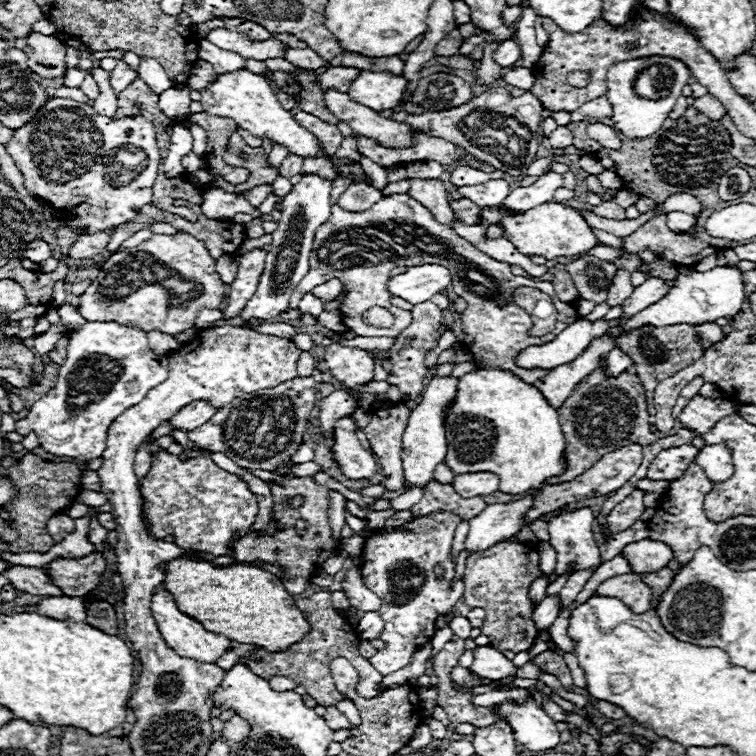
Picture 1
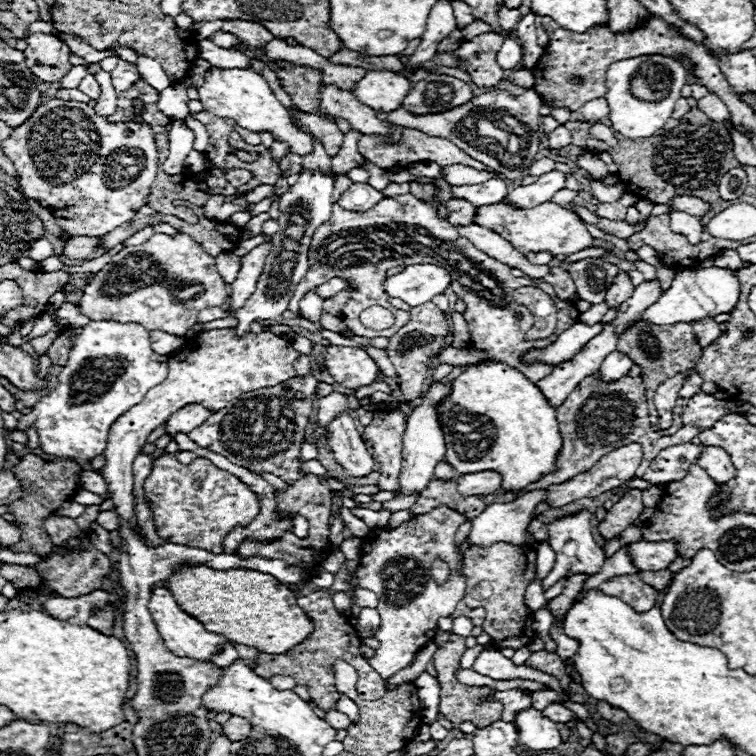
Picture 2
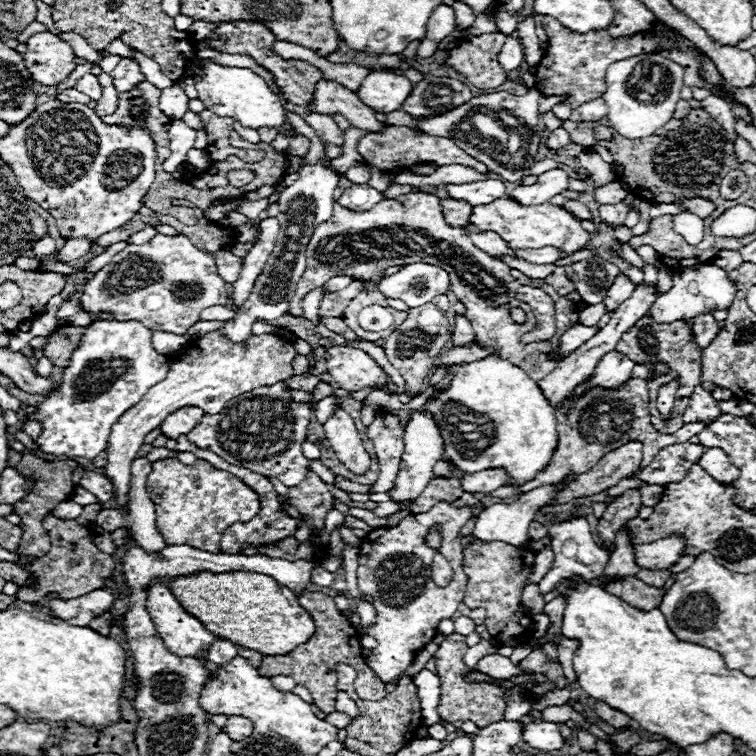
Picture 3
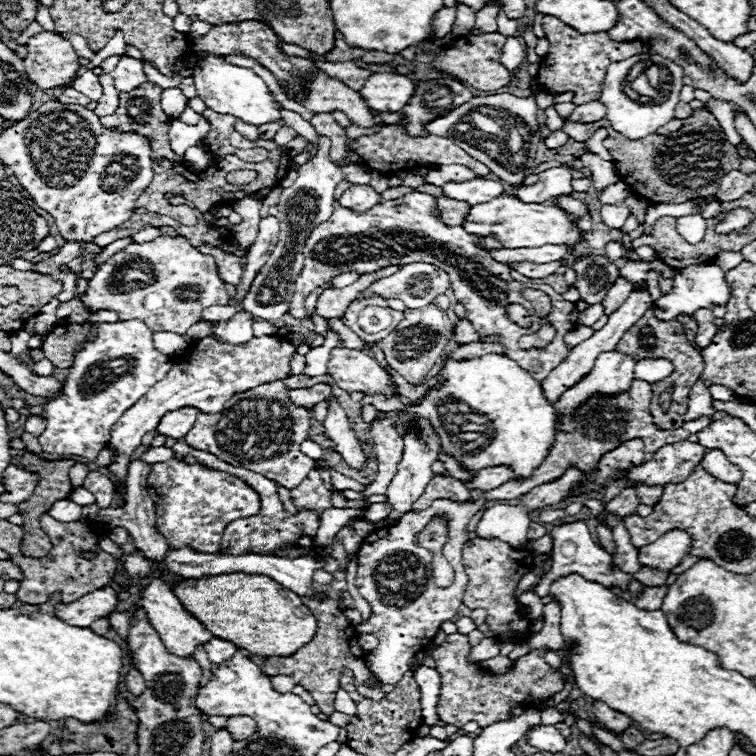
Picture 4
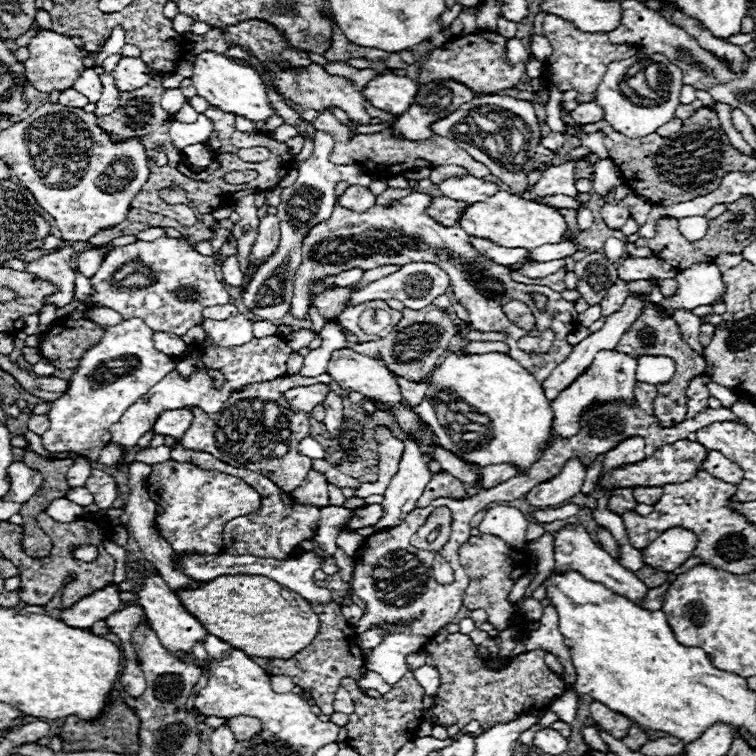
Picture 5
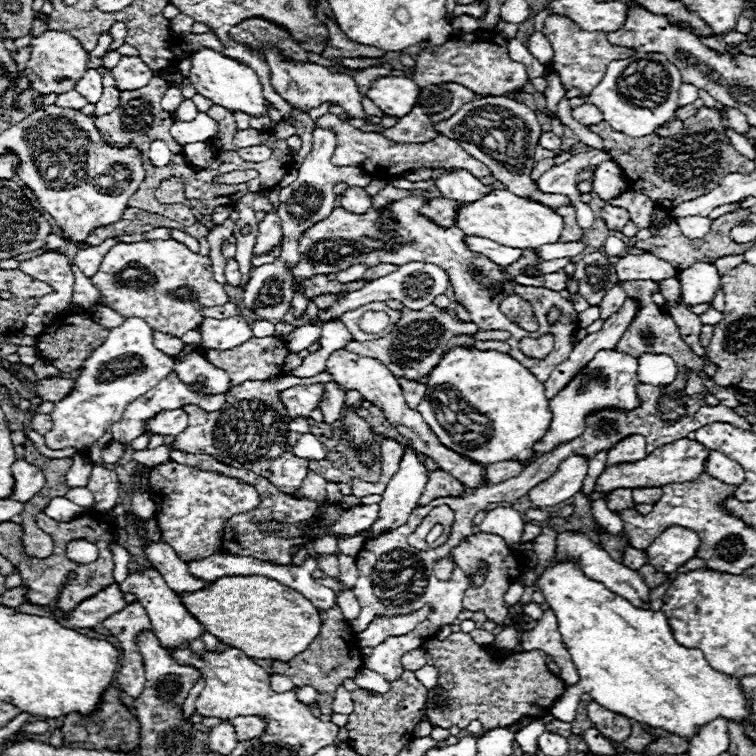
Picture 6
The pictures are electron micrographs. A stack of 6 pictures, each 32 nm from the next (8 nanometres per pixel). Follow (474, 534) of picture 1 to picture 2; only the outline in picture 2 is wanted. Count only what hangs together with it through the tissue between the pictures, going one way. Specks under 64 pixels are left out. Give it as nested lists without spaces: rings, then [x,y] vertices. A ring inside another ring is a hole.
[[[538,488],[522,494],[510,504],[490,504],[486,510],[472,520],[472,532],[468,544],[494,544],[508,542],[522,546],[526,544],[526,528],[532,520],[532,512],[540,502],[546,500],[546,488]]]

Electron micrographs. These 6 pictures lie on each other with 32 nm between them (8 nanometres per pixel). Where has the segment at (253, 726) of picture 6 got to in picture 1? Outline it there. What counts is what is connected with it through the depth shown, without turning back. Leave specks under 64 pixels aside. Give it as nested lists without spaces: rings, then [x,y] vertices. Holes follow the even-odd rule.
[[[234,714],[228,722],[224,722],[222,736],[224,736],[230,744],[248,738],[248,734],[250,734],[250,724],[248,724],[248,720],[244,720],[244,718],[240,718],[240,716]]]

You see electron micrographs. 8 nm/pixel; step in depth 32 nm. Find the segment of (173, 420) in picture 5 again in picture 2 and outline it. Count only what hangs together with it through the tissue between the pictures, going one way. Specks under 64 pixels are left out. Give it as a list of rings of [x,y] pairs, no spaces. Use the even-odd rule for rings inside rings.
[[[188,404],[188,408],[180,408],[180,412],[174,412],[168,420],[166,420],[166,434],[172,438],[180,432],[188,434],[190,430],[194,430],[196,426],[200,426],[212,412],[202,408],[200,404]]]

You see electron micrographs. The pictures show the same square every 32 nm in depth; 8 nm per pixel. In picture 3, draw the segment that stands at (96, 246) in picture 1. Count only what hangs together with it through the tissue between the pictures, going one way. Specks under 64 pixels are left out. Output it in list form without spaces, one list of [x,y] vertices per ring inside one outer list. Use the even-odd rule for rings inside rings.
[[[74,238],[74,240],[66,240],[64,248],[54,256],[56,262],[72,262],[76,258],[82,258],[88,254],[88,248],[90,244],[94,244],[92,240],[86,240],[86,238]]]

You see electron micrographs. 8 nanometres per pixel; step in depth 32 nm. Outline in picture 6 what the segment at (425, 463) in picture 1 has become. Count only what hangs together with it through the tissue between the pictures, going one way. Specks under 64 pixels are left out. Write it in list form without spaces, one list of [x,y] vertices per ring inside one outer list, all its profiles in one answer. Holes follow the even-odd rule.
[[[408,446],[396,476],[392,476],[382,494],[380,520],[372,524],[370,532],[366,534],[366,540],[382,536],[384,532],[392,532],[406,524],[412,510],[418,508],[418,500],[422,496],[426,482],[428,482],[426,468],[418,462],[416,450]]]

